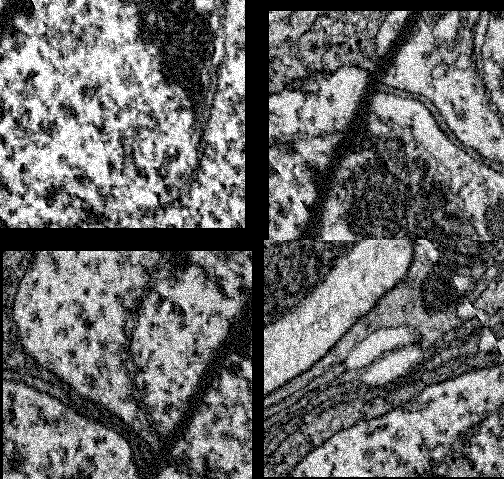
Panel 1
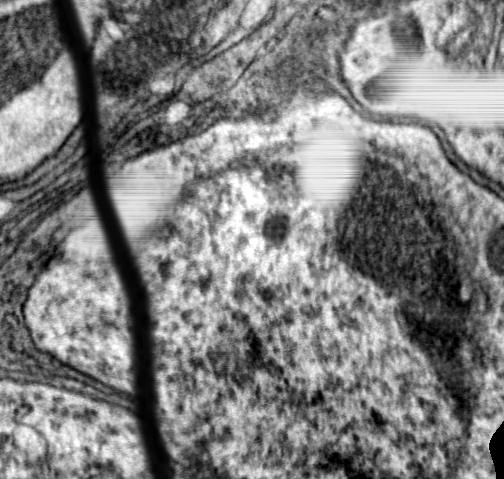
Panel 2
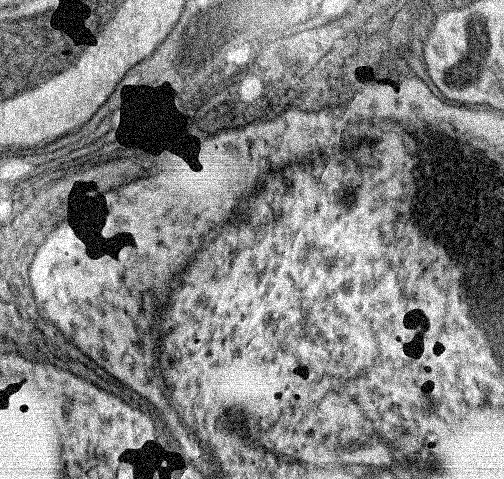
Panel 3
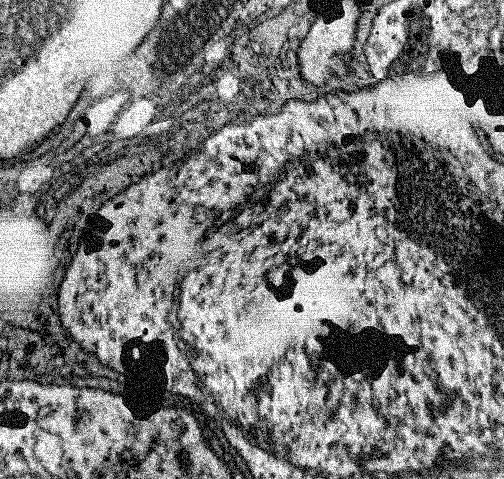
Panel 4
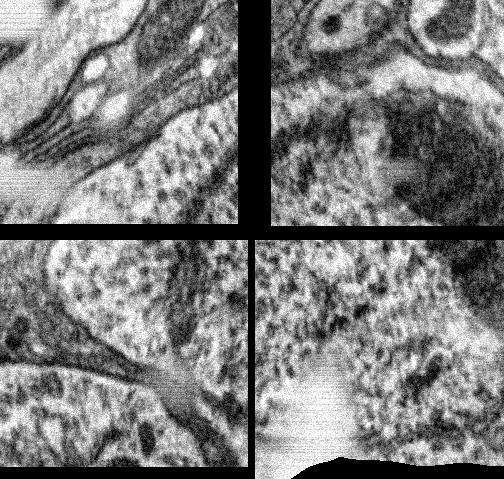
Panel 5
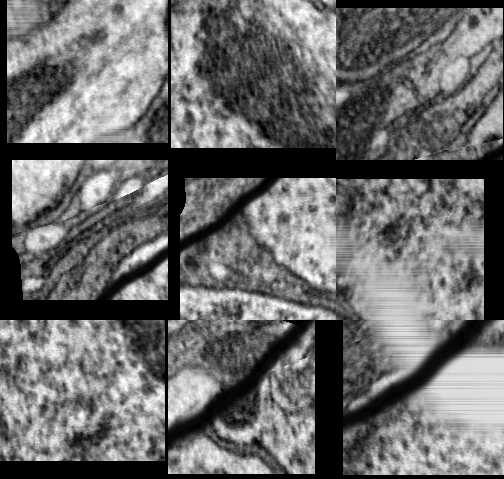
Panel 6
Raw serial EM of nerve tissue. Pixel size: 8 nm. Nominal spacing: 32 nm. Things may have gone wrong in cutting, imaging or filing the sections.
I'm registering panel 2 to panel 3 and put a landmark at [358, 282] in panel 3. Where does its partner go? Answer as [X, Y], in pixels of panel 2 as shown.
[298, 312]

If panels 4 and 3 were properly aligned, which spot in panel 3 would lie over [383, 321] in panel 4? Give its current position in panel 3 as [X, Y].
[378, 336]

